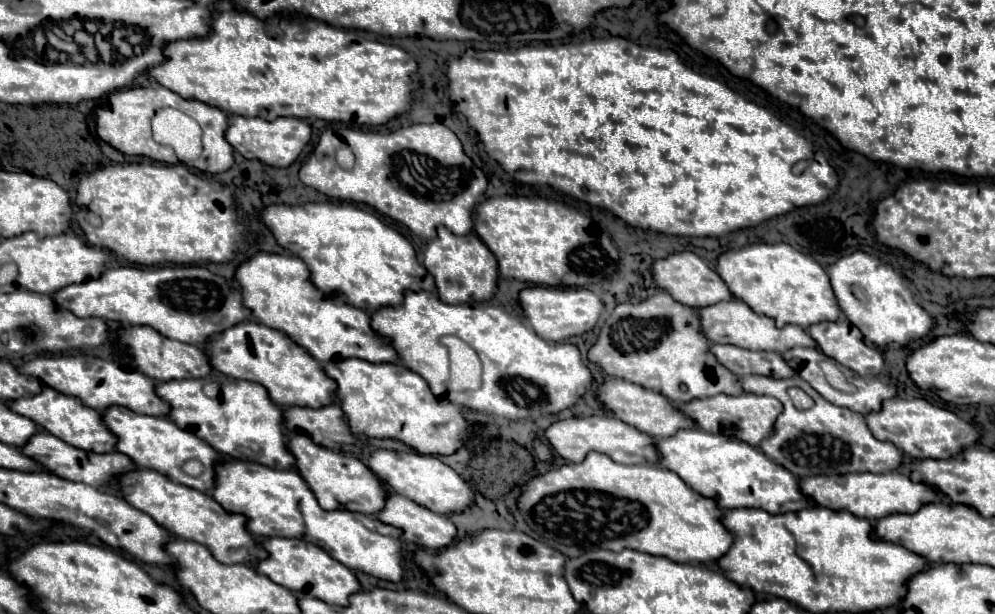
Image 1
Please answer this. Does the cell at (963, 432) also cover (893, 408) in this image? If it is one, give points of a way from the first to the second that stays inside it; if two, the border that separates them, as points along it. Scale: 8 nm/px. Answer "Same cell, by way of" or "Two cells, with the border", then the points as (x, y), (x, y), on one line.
Same cell, by way of (957, 424), (921, 406)

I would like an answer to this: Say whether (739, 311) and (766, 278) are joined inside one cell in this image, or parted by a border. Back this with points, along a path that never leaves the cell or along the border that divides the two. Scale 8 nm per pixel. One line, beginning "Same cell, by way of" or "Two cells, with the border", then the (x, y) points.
Two cells, with the border (733, 298), (744, 301), (754, 313), (770, 317), (779, 328), (792, 324), (806, 329)

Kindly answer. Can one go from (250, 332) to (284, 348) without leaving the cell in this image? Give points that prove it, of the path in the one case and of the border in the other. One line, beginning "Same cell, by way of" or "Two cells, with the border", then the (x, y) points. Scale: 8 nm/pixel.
Same cell, by way of (283, 347)

